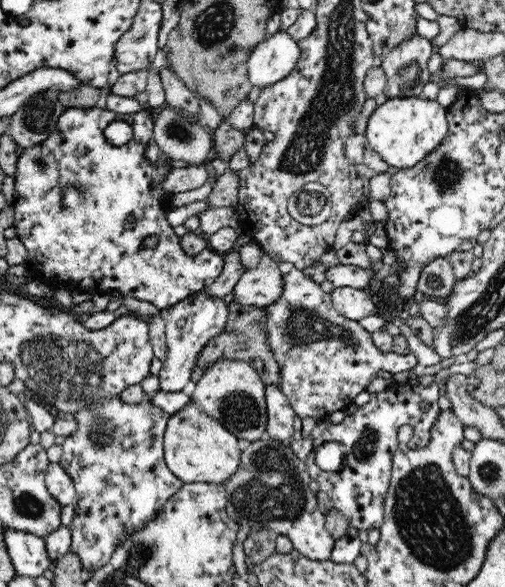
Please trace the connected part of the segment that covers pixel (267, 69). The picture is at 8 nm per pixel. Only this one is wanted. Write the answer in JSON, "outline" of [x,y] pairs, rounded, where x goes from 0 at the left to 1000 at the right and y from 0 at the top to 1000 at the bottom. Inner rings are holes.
{"outline":[[[564,53],[531,60],[507,73],[489,104],[489,131],[499,145],[531,148],[578,128],[594,97],[588,70]]]}

